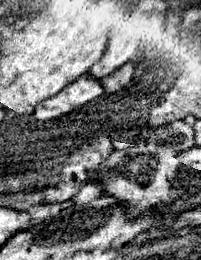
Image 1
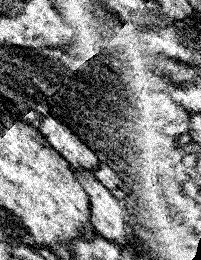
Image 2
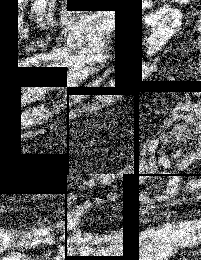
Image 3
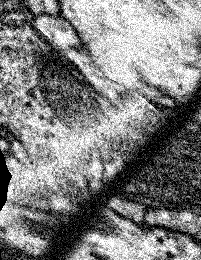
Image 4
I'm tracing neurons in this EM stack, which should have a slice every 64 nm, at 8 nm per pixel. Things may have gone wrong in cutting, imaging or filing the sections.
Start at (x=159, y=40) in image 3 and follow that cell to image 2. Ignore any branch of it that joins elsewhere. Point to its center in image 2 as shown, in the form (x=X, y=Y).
(x=106, y=220)

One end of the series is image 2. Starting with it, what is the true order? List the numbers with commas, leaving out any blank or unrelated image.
2, 1, 4, 3

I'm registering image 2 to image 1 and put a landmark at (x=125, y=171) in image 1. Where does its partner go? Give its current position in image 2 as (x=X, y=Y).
(x=174, y=71)

